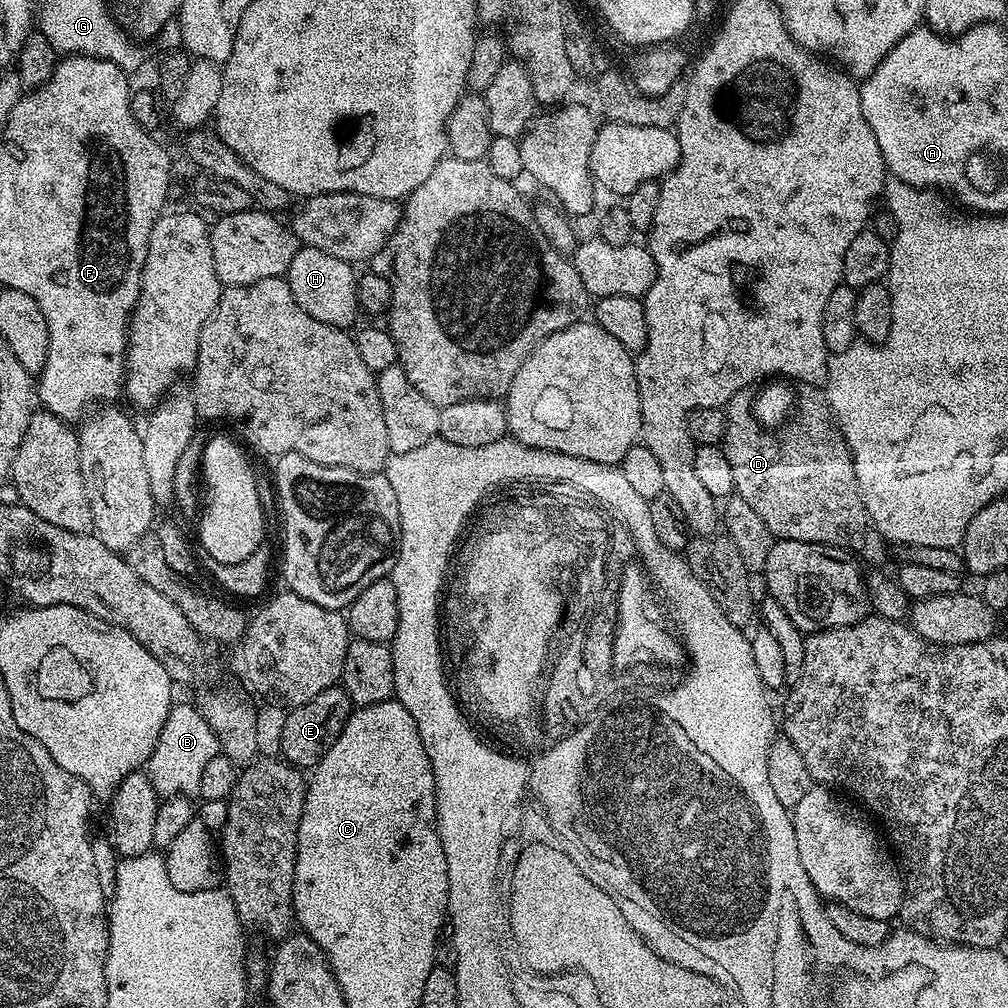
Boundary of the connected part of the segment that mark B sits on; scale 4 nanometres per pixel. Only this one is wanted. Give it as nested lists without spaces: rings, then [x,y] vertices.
[[[173,703],[166,722],[162,726],[162,734],[158,734],[158,742],[146,765],[148,777],[157,797],[195,793],[203,768],[209,764],[210,758],[221,755],[221,752],[218,738],[214,730],[210,730],[210,722],[206,722],[199,707],[195,703]]]

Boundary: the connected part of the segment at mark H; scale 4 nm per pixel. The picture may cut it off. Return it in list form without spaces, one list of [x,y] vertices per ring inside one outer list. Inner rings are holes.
[[[301,246],[294,254],[294,262],[290,262],[286,279],[294,302],[298,302],[310,318],[318,318],[318,322],[326,322],[326,326],[348,330],[358,317],[357,275],[357,269],[342,258],[334,258],[334,254],[326,254],[326,250]]]

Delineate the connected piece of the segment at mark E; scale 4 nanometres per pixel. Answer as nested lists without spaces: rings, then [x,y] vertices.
[[[333,686],[314,694],[310,702],[295,705],[292,712],[280,724],[280,752],[293,768],[311,770],[316,763],[332,750],[337,738],[342,734],[346,722],[351,718],[354,705],[348,691],[342,686]]]

